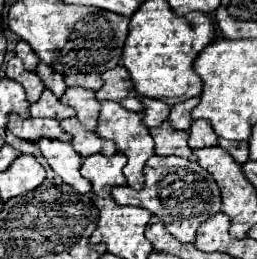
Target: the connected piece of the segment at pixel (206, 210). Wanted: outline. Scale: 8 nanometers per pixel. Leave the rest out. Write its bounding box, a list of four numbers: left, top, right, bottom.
[111,155,221,243]

